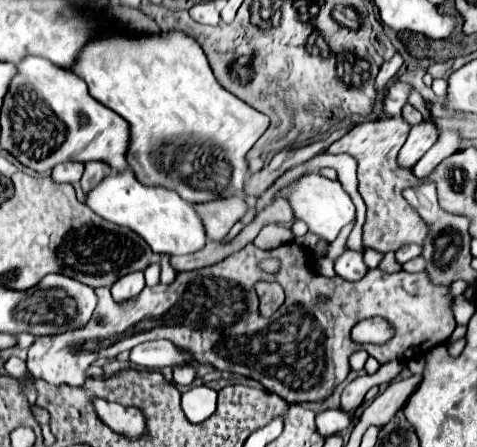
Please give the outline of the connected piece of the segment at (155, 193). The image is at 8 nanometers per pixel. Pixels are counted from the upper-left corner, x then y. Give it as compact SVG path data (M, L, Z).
M124 169L122 173L112 173L100 181L94 189L84 193L84 203L106 221L112 221L120 227L128 227L134 233L138 233L152 251L156 253L170 253L170 255L188 255L196 253L206 245L206 233L204 225L194 211L194 207L186 201L182 201L176 193L170 189L160 187L146 187L142 185L130 169Z

